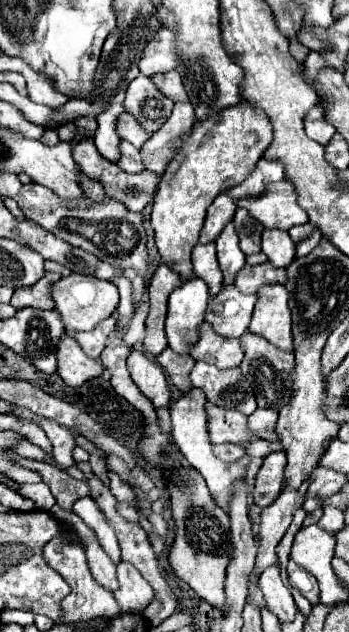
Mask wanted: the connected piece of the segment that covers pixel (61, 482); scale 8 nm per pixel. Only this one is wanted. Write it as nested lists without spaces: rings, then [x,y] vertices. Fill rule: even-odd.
[[[23,460],[23,466],[27,468],[37,468],[37,472],[43,476],[43,482],[51,488],[51,492],[55,494],[55,500],[61,508],[71,510],[71,504],[81,498],[81,496],[91,496],[91,488],[87,482],[83,480],[75,480],[71,478],[65,470],[57,468],[55,464],[45,464],[45,462],[35,462],[35,460]]]

